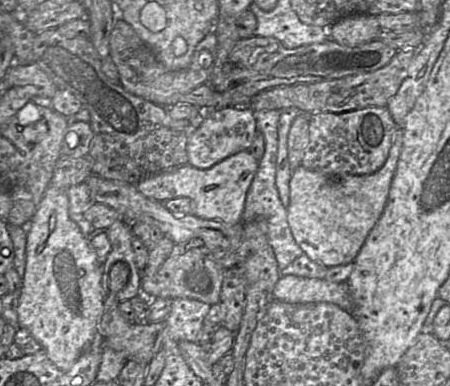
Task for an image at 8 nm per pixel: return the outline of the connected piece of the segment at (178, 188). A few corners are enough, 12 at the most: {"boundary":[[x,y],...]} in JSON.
{"boundary":[[248,151],[207,169],[189,164],[136,184],[160,202],[237,224],[258,168]]}

